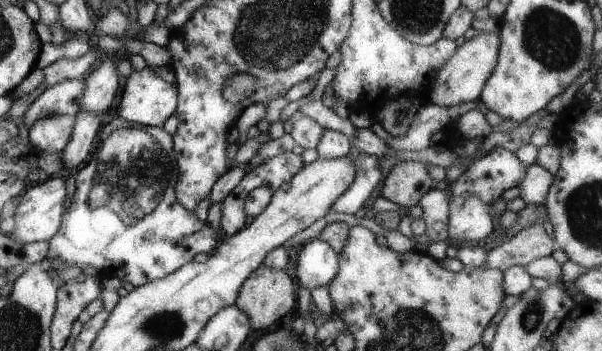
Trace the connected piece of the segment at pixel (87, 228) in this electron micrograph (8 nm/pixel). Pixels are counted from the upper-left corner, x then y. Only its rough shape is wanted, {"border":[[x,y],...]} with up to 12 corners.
{"border":[[163,125],[101,126],[46,258],[137,288],[216,247]]}

